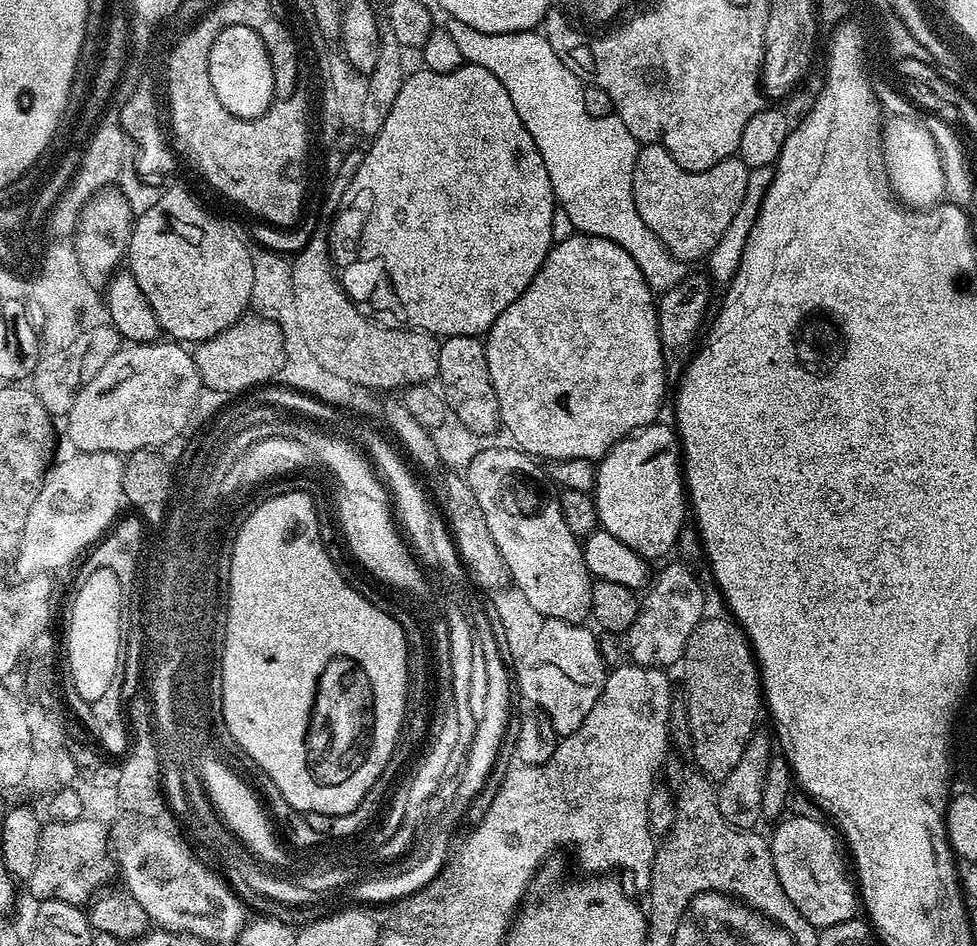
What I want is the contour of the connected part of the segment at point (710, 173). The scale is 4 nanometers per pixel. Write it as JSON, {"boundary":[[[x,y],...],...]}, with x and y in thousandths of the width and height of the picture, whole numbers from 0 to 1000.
{"boundary":[[[660,152],[649,171],[649,218],[689,273],[720,276],[743,247],[743,239],[751,235],[759,209],[764,209],[767,181],[756,167],[746,167],[727,175],[727,180],[703,182],[676,152]]]}

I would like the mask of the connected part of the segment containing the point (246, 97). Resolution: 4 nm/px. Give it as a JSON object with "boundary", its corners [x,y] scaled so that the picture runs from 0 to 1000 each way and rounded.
{"boundary":[[[235,27],[221,37],[213,58],[213,77],[223,108],[227,108],[236,123],[263,127],[280,109],[282,95],[277,63],[268,40],[256,27]]]}

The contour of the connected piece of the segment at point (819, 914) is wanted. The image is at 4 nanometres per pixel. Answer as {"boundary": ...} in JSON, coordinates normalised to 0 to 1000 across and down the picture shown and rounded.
{"boundary":[[[827,863],[805,866],[794,871],[799,870],[788,883],[788,895],[796,932],[800,932],[805,949],[813,953],[813,962],[817,962],[817,966],[821,966],[821,970],[825,970],[825,975],[837,983],[854,979],[854,975],[873,971],[878,964],[878,939],[869,919],[868,922],[864,919],[860,896],[852,885],[853,876],[847,876],[841,868],[830,867]]]}

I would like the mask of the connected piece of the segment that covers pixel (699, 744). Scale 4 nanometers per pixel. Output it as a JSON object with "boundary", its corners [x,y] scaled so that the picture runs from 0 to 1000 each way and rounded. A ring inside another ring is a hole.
{"boundary":[[[744,650],[728,651],[718,655],[710,670],[704,672],[698,699],[698,727],[703,735],[709,780],[707,802],[712,803],[716,811],[713,813],[726,825],[736,827],[755,810],[755,801],[759,801],[775,773],[774,760],[778,753],[780,757],[780,724],[778,708],[762,665]]]}

